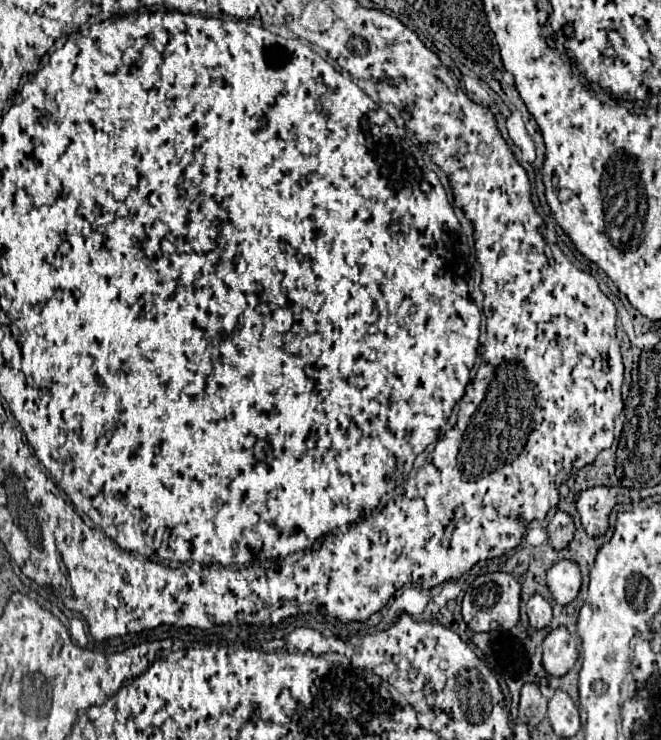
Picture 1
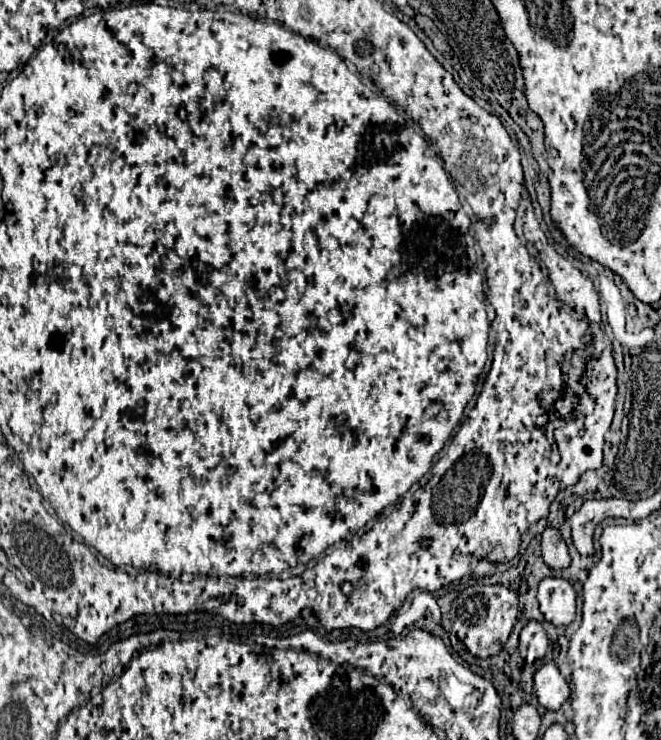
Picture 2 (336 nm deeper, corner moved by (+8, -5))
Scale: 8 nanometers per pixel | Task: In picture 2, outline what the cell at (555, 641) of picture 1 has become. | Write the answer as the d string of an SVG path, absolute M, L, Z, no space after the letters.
M550 661L544 663L534 675L534 693L538 703L550 711L560 709L560 705L570 697L570 685L560 673L560 669Z

